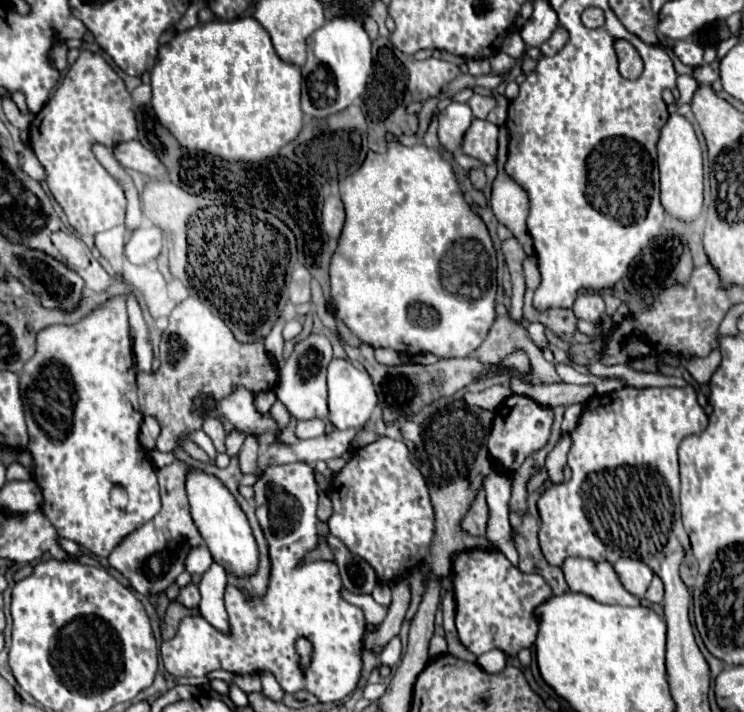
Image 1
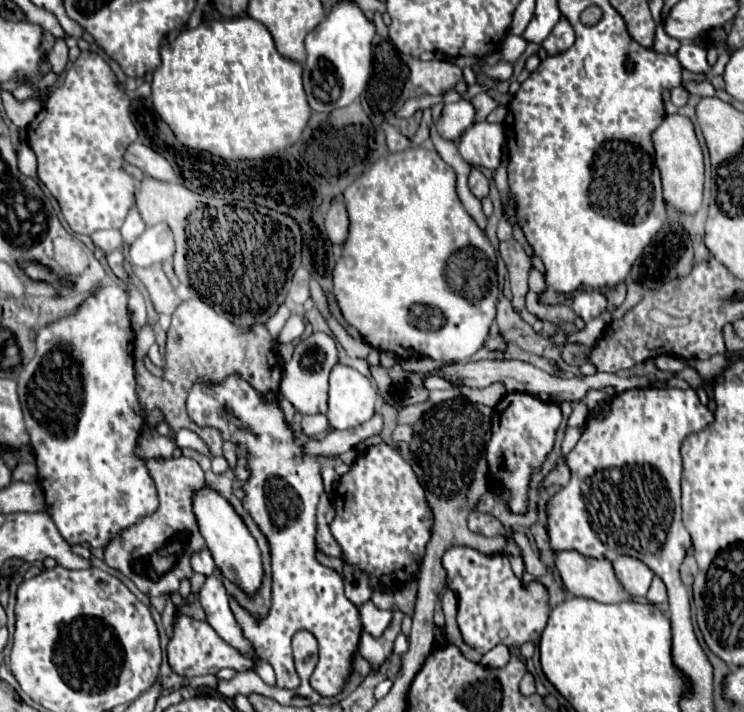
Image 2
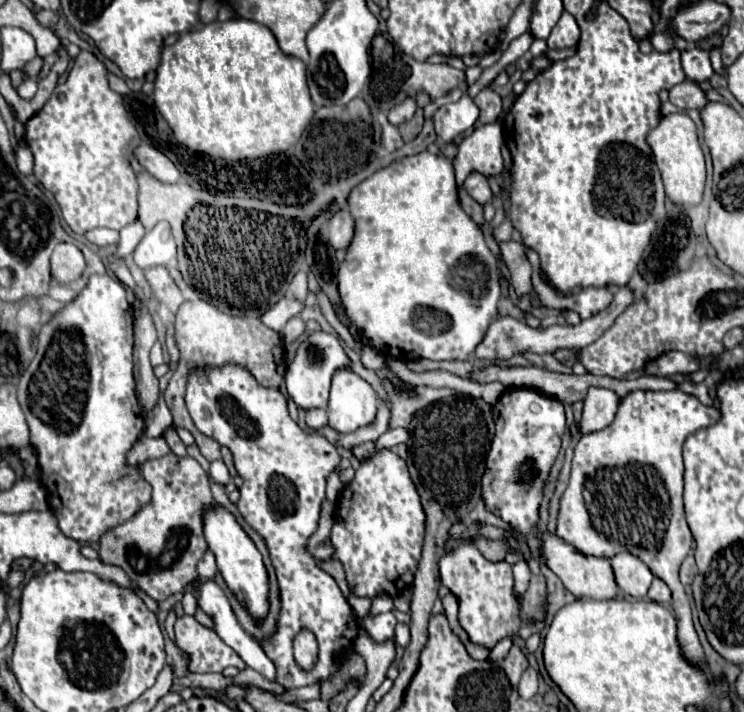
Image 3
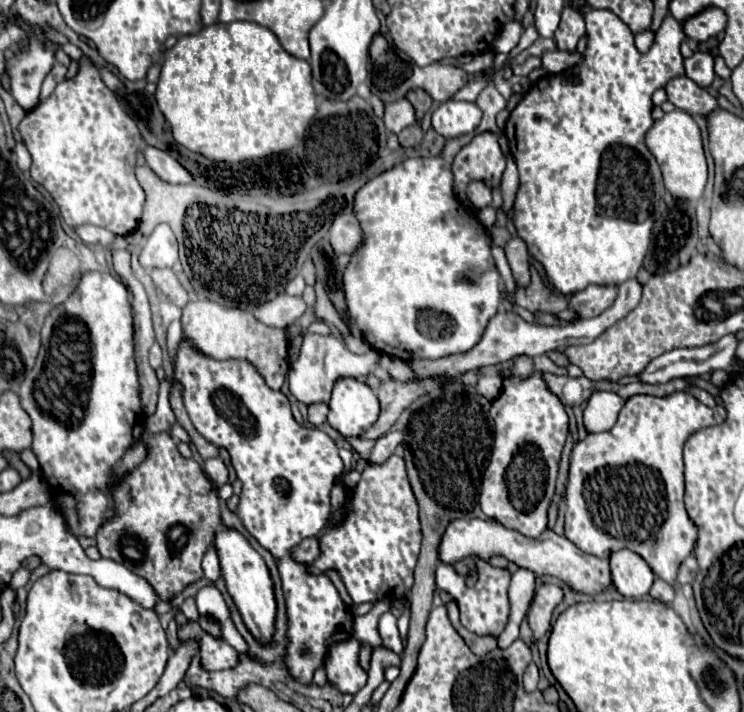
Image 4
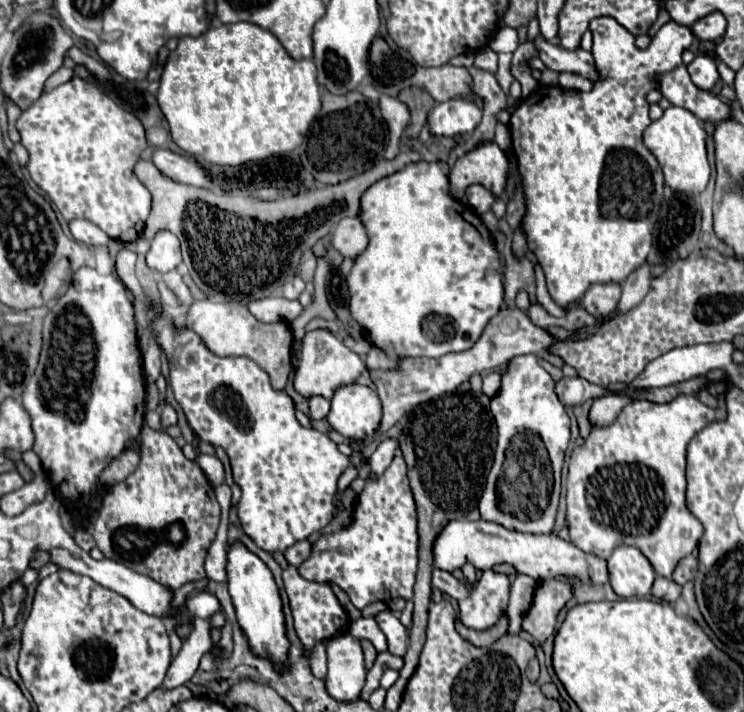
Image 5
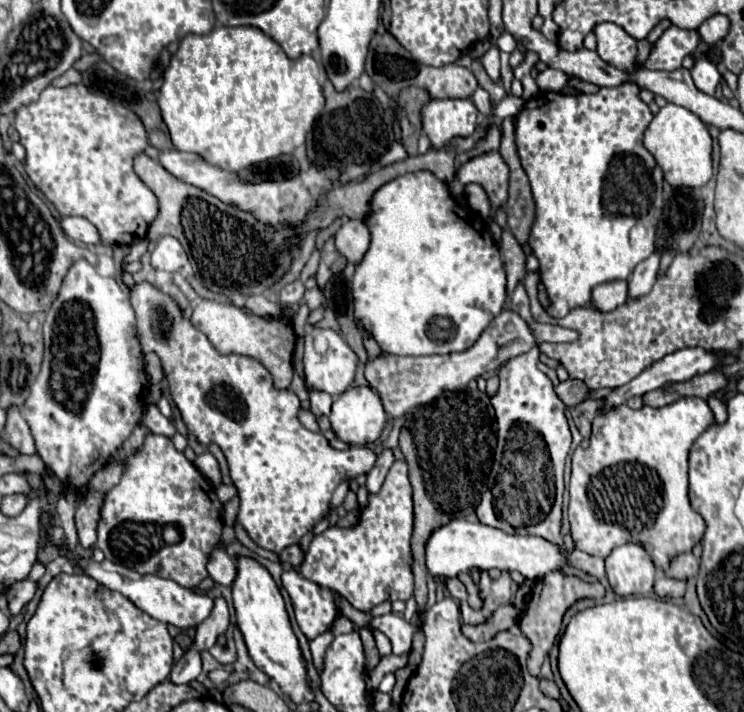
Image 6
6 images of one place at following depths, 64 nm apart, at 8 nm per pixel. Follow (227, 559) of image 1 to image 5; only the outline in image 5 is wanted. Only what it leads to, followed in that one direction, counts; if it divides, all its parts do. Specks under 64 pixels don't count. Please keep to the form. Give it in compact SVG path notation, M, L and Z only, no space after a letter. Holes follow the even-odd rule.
M232 544L228 548L228 590L236 608L238 624L248 638L250 650L258 658L270 660L278 674L288 672L290 638L286 634L286 618L282 612L282 598L280 598L278 586L268 566L256 554L248 552L242 544Z

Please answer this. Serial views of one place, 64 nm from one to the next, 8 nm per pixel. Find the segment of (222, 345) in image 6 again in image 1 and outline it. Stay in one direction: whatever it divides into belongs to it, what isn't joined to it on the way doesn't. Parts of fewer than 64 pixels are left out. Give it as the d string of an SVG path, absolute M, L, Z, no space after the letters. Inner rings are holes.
M186 298L172 310L170 324L162 332L158 358L160 368L146 378L138 378L138 400L142 414L154 416L162 426L154 448L160 452L172 452L182 432L202 428L202 414L192 412L192 398L196 394L218 400L228 396L238 384L252 392L266 392L274 390L278 380L278 368L268 356L264 340L260 338L252 344L238 342L226 322L212 314L198 298Z

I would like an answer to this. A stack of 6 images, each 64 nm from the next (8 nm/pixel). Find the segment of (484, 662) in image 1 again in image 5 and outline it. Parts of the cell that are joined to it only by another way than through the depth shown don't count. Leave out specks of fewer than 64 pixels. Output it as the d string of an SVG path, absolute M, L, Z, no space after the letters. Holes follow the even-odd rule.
M518 574L514 578L514 582L510 586L510 604L506 608L506 614L510 618L510 626L508 626L510 634L520 632L520 622L522 622L524 612L530 608L534 590L536 590L536 580L532 580L530 576Z

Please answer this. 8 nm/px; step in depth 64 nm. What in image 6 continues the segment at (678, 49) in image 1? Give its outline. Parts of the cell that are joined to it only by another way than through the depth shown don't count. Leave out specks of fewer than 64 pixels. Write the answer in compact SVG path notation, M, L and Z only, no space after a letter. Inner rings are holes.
M700 58L700 60L696 60L696 64L694 64L694 68L690 72L692 72L696 88L702 90L708 96L714 96L716 86L720 82L718 68L708 58Z

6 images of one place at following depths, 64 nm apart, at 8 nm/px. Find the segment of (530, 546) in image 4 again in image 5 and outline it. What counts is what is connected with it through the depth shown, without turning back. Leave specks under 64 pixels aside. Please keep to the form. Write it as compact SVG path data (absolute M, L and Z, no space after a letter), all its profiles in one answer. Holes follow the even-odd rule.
M452 520L444 526L444 530L438 534L434 540L432 548L434 556L434 568L454 572L462 568L464 564L472 564L478 570L488 570L496 564L512 564L520 574L532 576L534 580L542 578L552 578L552 576L578 576L578 578L588 578L590 582L602 584L608 582L608 572L606 572L606 560L594 556L594 554L584 554L580 548L574 544L554 536L536 536L536 534L520 534L506 530L500 524L494 522L484 522L484 520Z

